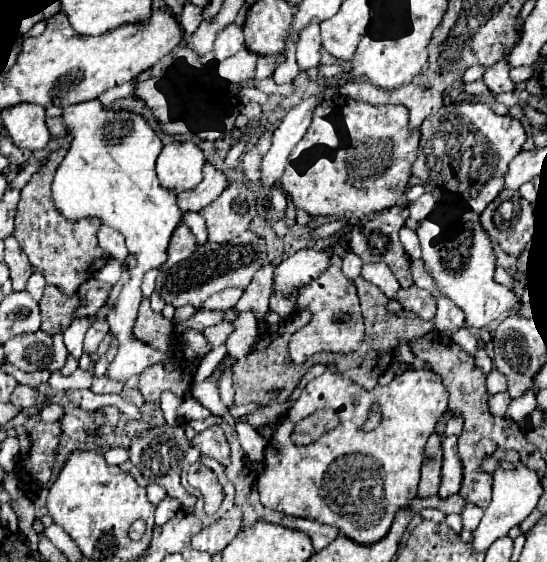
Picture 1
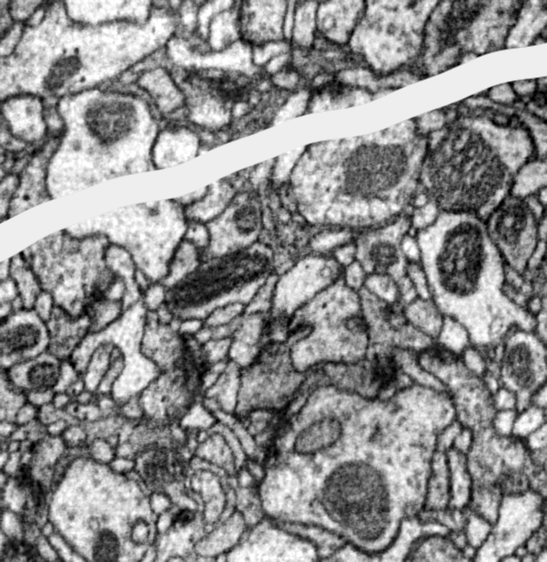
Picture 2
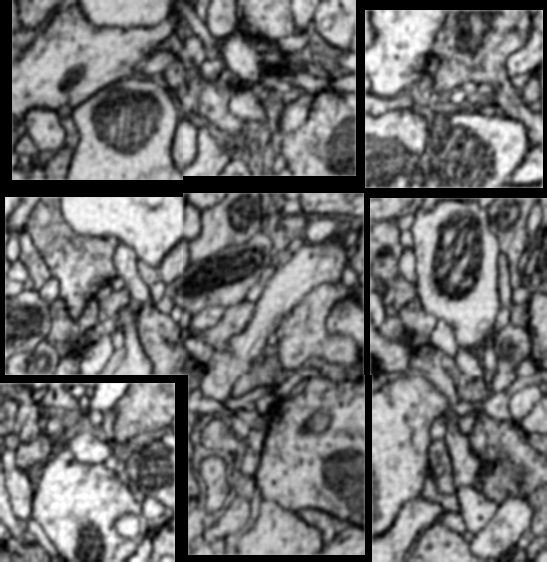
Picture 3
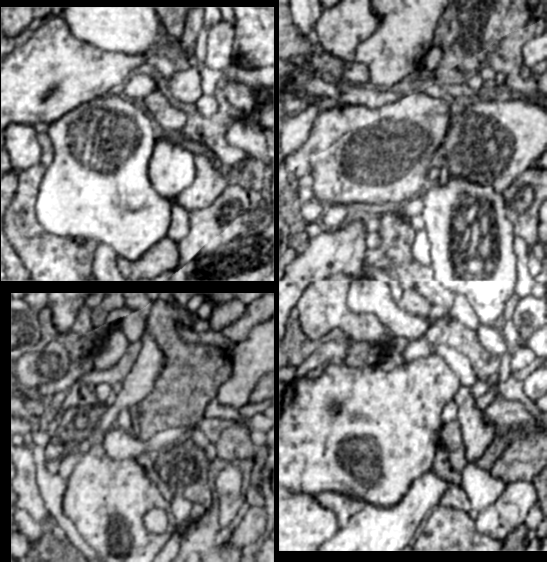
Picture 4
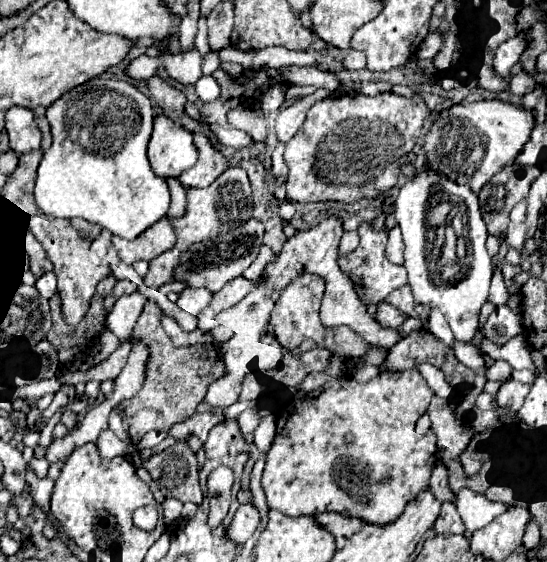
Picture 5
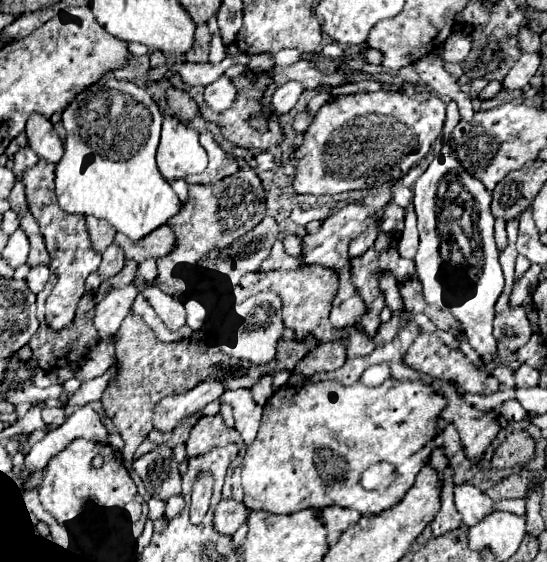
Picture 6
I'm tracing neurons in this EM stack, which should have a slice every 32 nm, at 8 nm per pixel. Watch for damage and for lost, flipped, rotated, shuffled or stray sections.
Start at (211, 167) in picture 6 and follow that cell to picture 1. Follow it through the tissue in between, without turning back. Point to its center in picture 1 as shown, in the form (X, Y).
(215, 181)

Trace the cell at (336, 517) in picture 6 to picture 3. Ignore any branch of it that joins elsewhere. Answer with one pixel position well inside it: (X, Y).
(330, 526)

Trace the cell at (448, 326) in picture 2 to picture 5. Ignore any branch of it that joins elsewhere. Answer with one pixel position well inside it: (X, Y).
(438, 325)

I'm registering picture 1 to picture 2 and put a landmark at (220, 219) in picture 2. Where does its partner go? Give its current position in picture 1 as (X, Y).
(215, 205)

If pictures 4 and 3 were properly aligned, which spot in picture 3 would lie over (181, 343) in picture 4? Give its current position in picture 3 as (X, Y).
(164, 351)

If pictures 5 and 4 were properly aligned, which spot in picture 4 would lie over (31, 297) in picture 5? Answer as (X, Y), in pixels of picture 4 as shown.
(20, 310)

